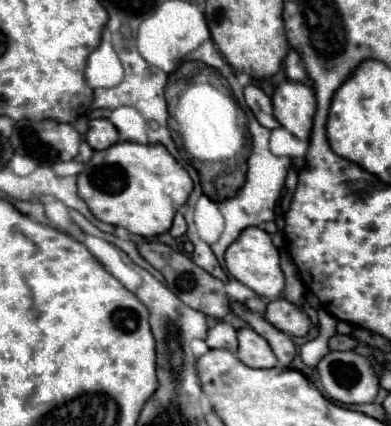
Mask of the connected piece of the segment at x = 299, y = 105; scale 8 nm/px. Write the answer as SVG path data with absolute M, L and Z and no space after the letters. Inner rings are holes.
M284 80L272 96L276 120L298 140L308 140L316 112L316 96L308 84Z

